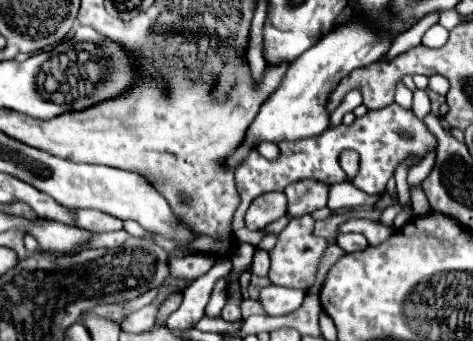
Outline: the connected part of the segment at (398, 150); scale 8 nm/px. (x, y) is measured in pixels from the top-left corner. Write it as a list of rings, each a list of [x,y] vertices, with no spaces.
[[[394,102],[380,110],[368,110],[362,118],[356,118],[350,126],[340,124],[336,128],[328,128],[318,138],[282,142],[278,144],[278,148],[282,150],[282,156],[276,162],[268,162],[264,158],[246,158],[236,168],[236,188],[240,194],[240,206],[232,218],[234,232],[244,226],[244,214],[250,202],[264,192],[284,190],[288,184],[304,178],[314,178],[326,184],[336,184],[346,180],[346,172],[338,162],[344,150],[354,150],[360,154],[360,170],[358,176],[354,176],[354,186],[364,190],[366,194],[382,194],[386,190],[388,180],[394,176],[396,164],[400,164],[410,154],[424,156],[428,150],[436,148],[436,140],[434,136],[430,136],[422,120],[418,120],[412,112],[406,112]]]

